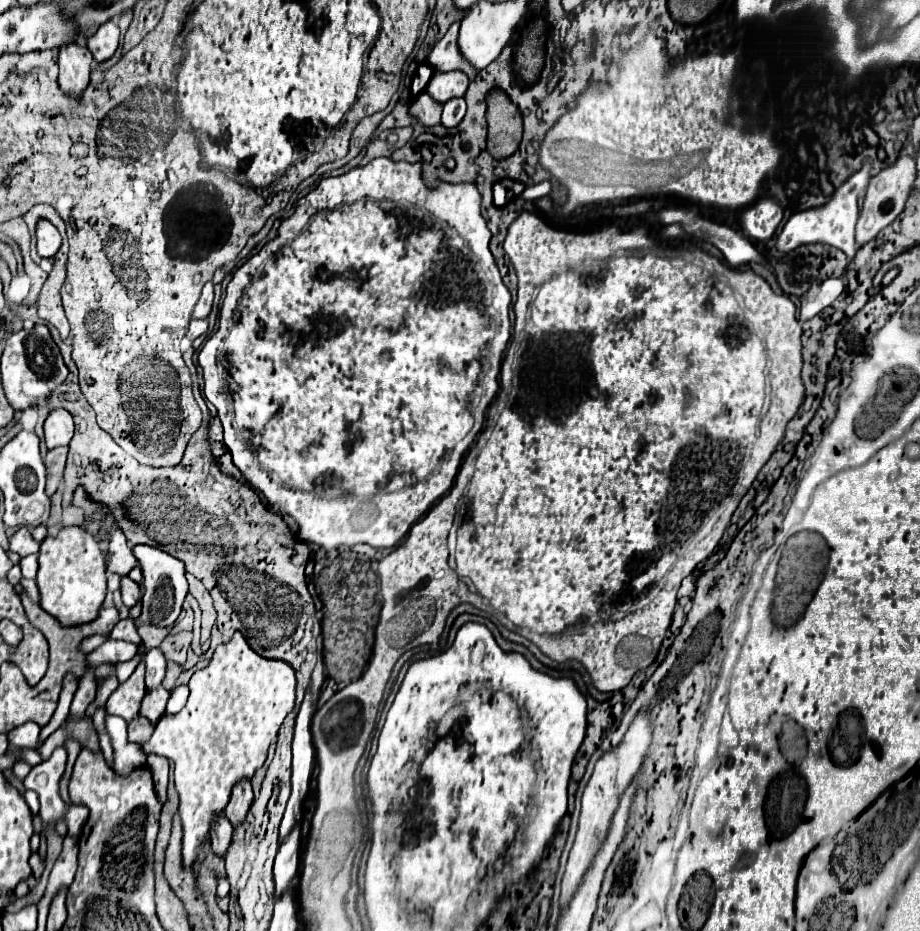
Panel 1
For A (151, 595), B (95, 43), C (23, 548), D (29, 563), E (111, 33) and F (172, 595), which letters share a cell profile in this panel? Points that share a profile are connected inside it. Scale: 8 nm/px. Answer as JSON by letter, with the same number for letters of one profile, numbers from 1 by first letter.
{"A":1,"B":2,"C":3,"D":4,"E":2,"F":1}

